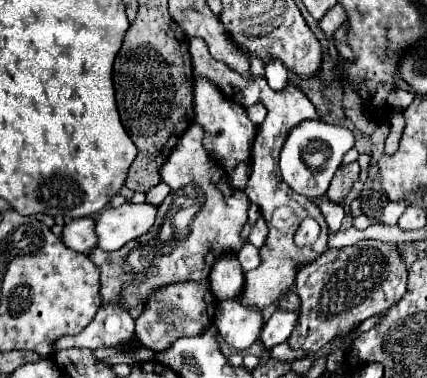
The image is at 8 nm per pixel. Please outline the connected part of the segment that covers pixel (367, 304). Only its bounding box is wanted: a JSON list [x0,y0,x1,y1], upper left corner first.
[291,241,407,351]

